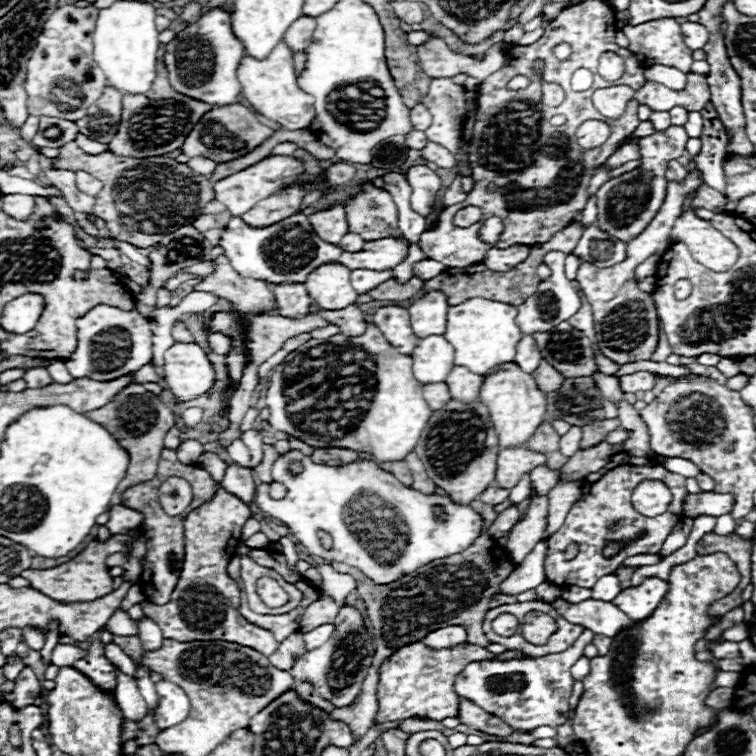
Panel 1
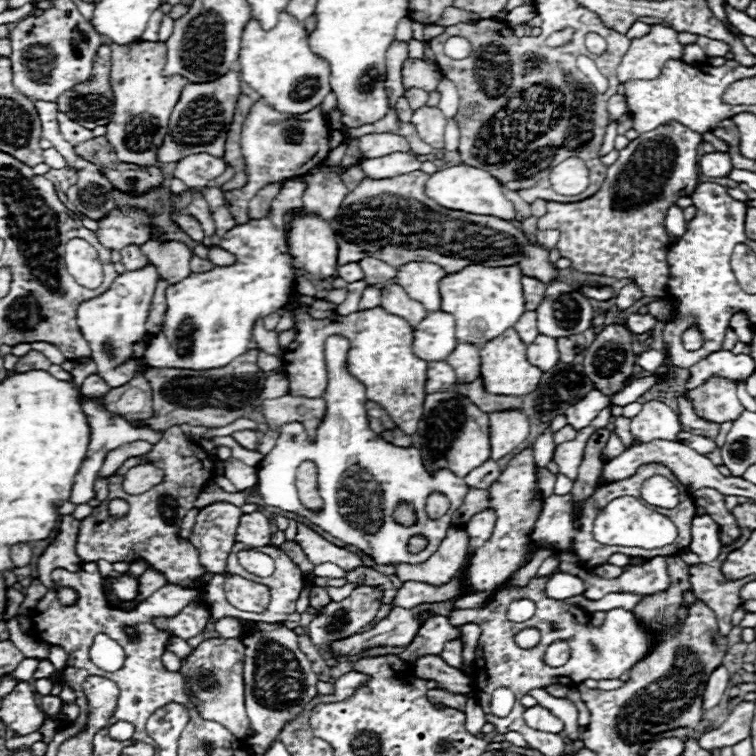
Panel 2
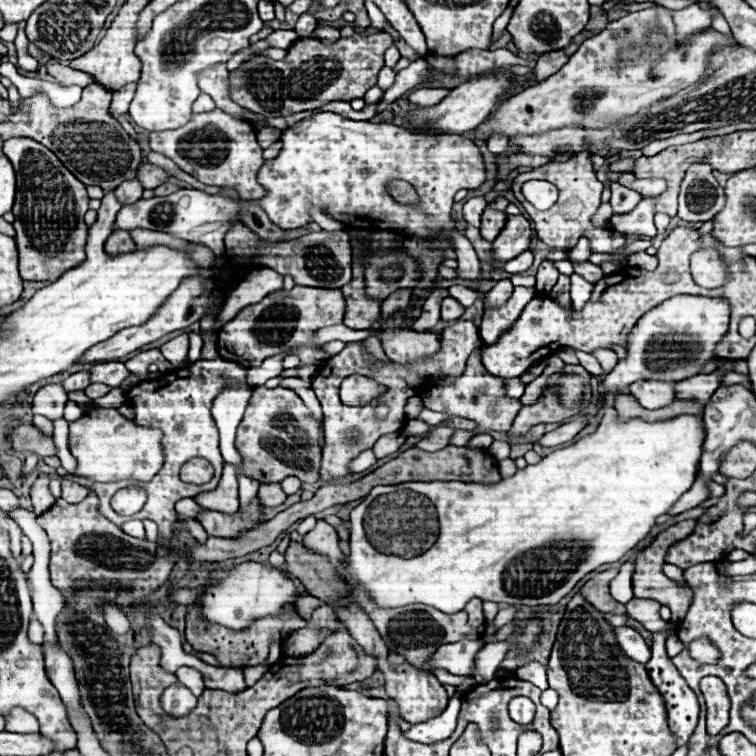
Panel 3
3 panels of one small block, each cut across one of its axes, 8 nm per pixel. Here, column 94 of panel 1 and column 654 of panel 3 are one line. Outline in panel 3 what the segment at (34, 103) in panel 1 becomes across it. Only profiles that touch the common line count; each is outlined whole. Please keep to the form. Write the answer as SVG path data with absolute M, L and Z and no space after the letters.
M664 6L630 12L628 16L608 24L600 34L584 40L580 48L570 56L570 60L560 68L560 72L502 102L492 114L492 118L474 130L476 142L488 140L488 136L498 132L506 136L542 134L568 124L604 128L624 116L648 108L652 102L658 102L664 96L670 96L672 92L678 92L698 82L702 72L706 70L706 58L712 54L714 48L738 46L734 38L724 40L722 34L710 30L694 36L694 40L686 42L684 48L668 52L660 62L650 62L650 54L644 52L642 60L636 66L612 70L612 62L618 56L618 48L630 42L644 46L644 36L652 26L662 26L666 28L666 34L674 34L672 16Z

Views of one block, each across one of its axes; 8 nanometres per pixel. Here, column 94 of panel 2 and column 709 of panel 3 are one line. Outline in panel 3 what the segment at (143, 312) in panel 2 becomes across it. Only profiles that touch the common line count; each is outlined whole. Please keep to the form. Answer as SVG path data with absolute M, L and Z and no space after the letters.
M674 296L670 300L664 300L662 304L654 306L650 312L646 312L638 324L632 328L630 336L628 336L628 354L624 360L618 360L616 368L606 374L604 378L604 386L606 386L606 394L612 394L614 388L622 388L622 386L630 386L636 380L686 380L690 376L696 376L702 372L702 368L714 360L714 348L718 344L718 340L722 340L722 336L728 330L728 322L730 322L730 304L724 298L708 298L708 296Z

